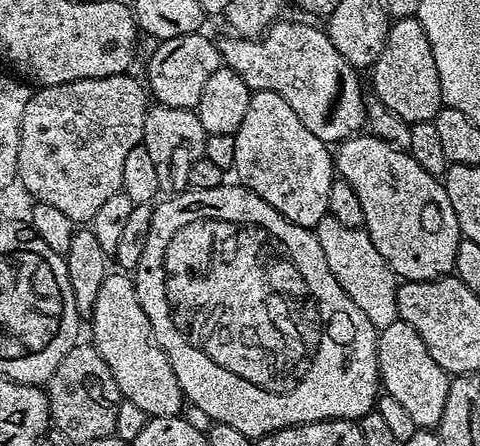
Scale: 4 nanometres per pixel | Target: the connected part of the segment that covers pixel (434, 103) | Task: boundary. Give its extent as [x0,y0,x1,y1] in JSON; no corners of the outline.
[370,16,445,125]

